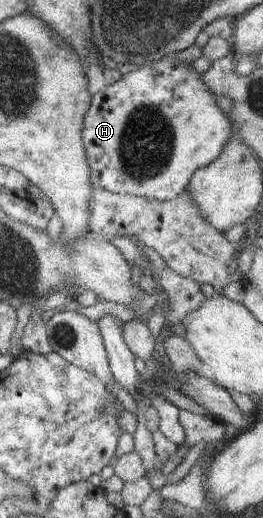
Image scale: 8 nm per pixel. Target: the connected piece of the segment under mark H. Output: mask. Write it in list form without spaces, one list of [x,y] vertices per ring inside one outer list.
[[[173,55],[167,61],[140,65],[140,69],[122,75],[119,81],[91,97],[81,136],[89,180],[94,188],[98,186],[120,195],[167,202],[188,187],[197,169],[211,164],[219,156],[228,140],[241,139],[228,115],[216,105],[216,95],[208,91],[201,75],[192,71],[191,65],[180,63]]]

